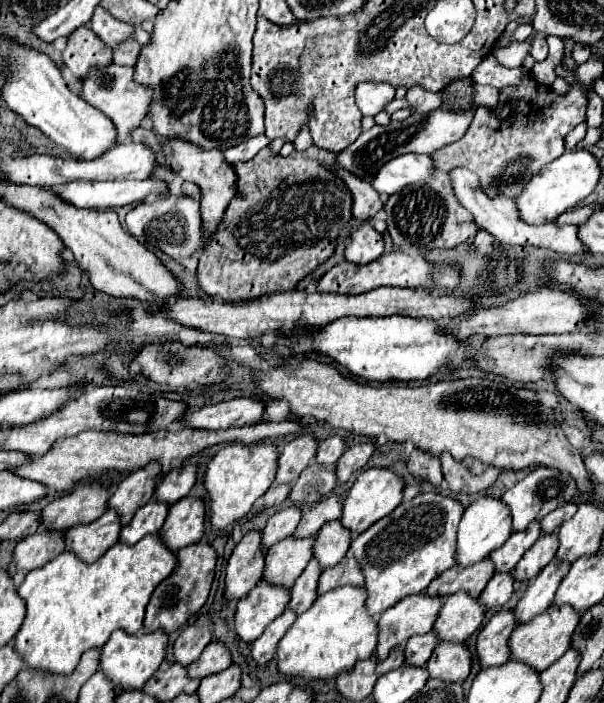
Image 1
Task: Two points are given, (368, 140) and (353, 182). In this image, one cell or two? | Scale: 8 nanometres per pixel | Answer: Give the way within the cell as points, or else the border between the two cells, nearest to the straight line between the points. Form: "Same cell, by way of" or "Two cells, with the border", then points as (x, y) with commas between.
Two cells, with the border (334, 161), (339, 162), (343, 169), (347, 169), (347, 171), (354, 173), (355, 175), (357, 175), (357, 177), (363, 178), (365, 181), (372, 183)

